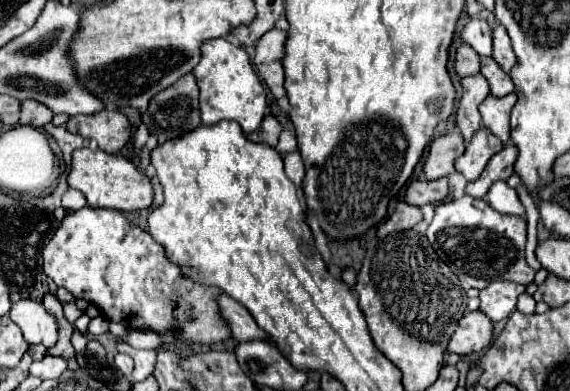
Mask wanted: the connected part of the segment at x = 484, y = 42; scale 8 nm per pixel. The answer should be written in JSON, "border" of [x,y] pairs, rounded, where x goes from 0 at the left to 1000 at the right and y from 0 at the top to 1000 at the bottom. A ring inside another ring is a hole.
{"border":[[[825,51],[811,77],[811,107],[828,118],[842,143],[863,138],[863,72],[853,51]]]}

